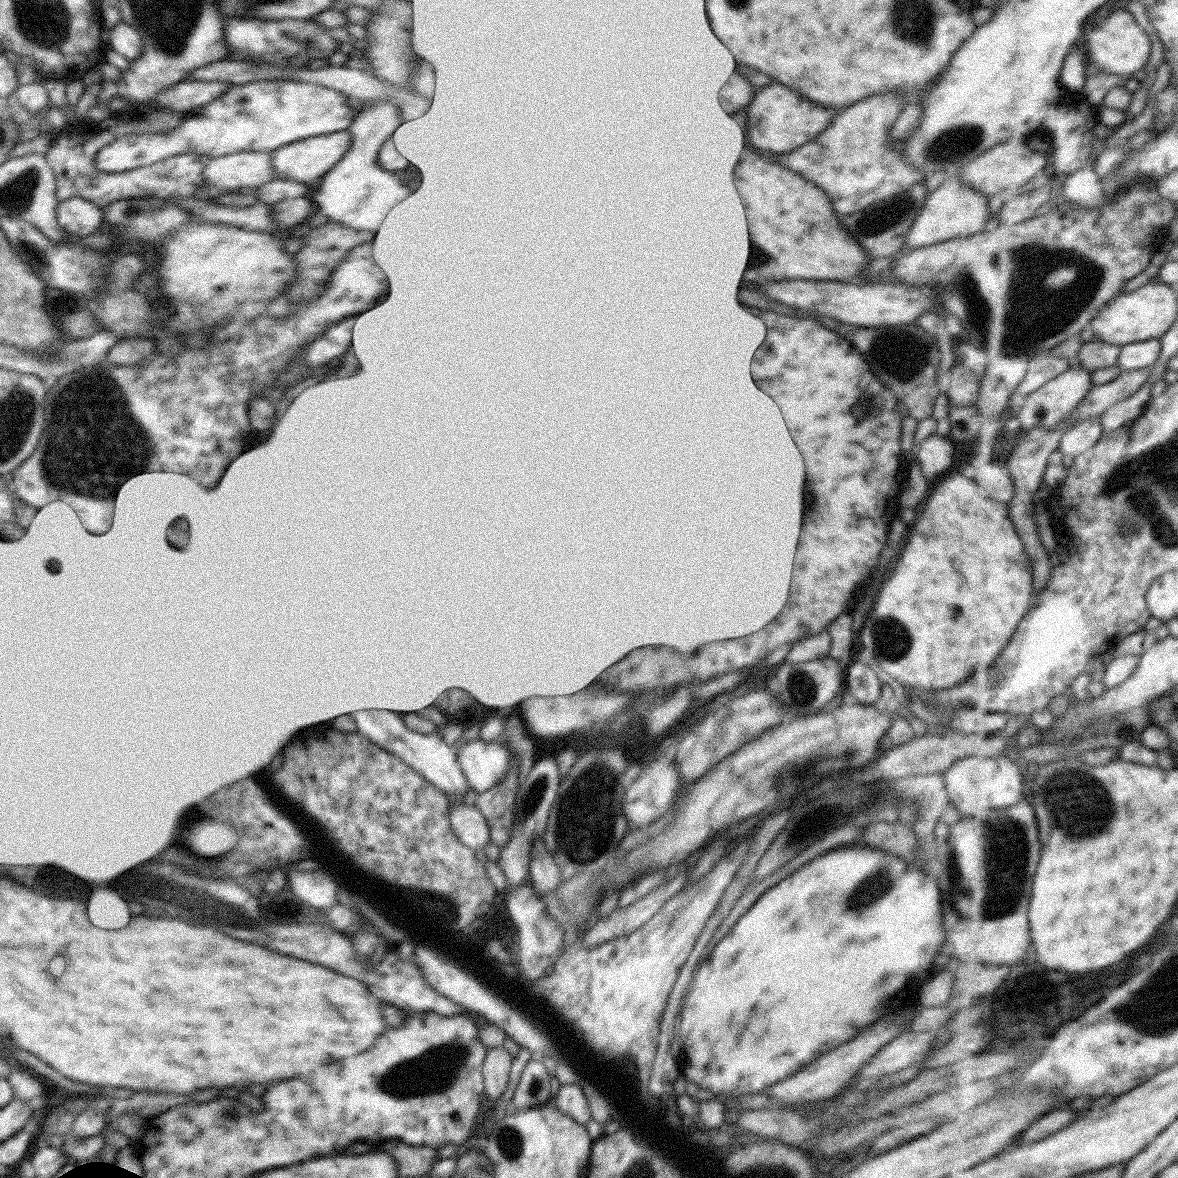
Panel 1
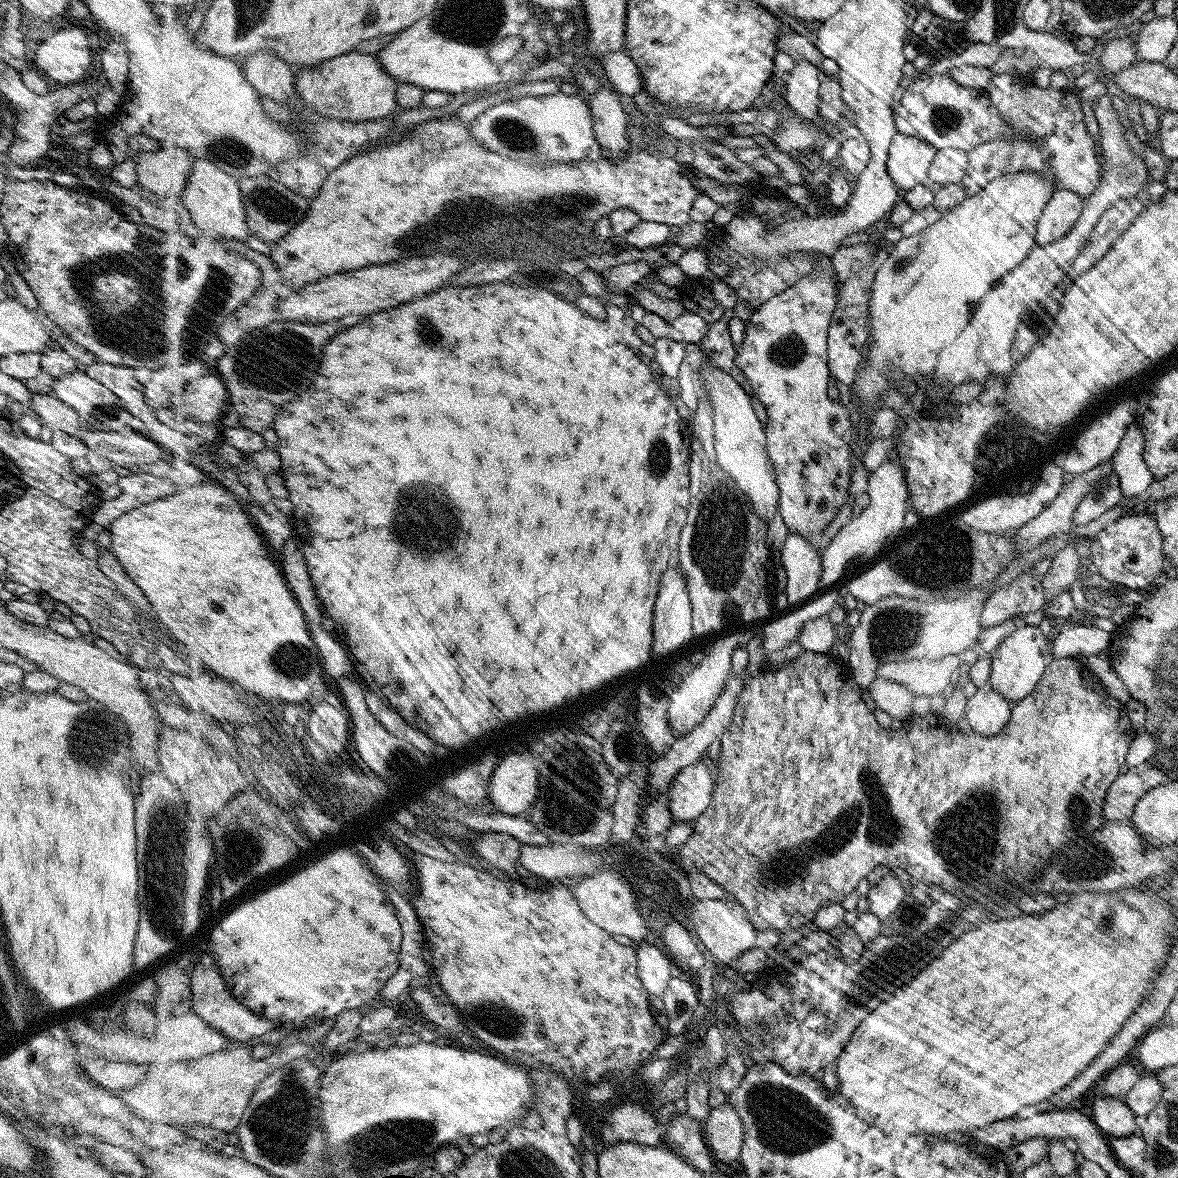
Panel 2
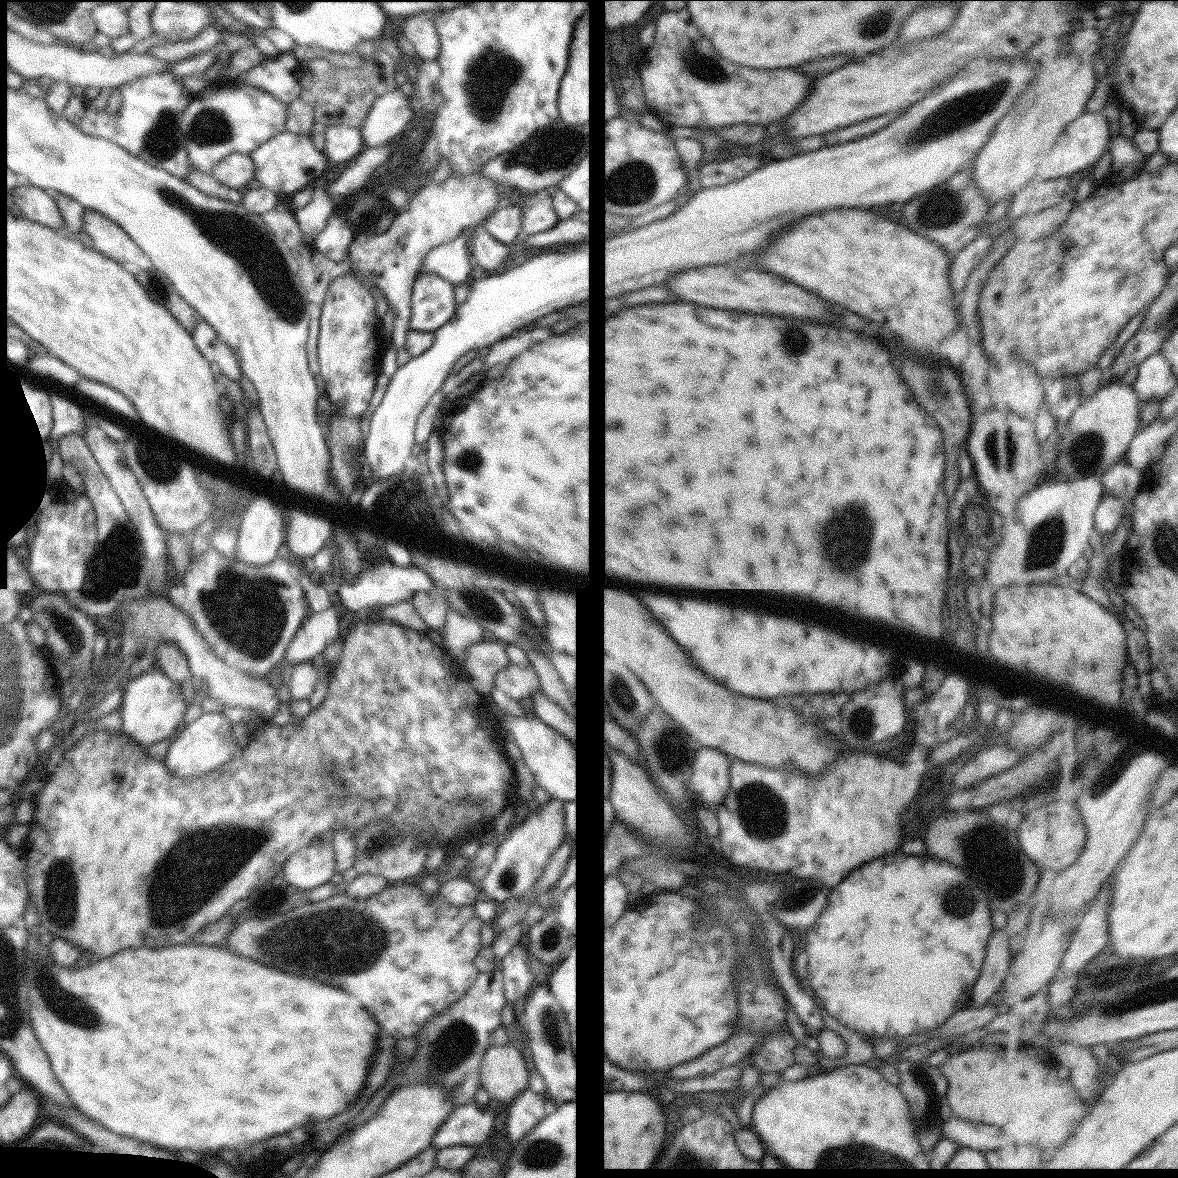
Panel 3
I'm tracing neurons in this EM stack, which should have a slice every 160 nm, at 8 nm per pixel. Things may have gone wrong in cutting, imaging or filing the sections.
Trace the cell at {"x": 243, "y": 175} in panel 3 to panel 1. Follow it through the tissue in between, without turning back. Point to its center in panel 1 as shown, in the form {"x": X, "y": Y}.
{"x": 242, "y": 171}

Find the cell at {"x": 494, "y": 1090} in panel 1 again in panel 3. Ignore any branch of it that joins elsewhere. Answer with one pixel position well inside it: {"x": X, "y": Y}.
{"x": 503, "y": 1072}

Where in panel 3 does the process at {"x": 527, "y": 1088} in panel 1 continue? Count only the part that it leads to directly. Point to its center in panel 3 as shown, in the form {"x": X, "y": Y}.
{"x": 524, "y": 1114}

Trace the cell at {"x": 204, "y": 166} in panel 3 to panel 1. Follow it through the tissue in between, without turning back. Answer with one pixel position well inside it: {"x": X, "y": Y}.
{"x": 264, "y": 116}

